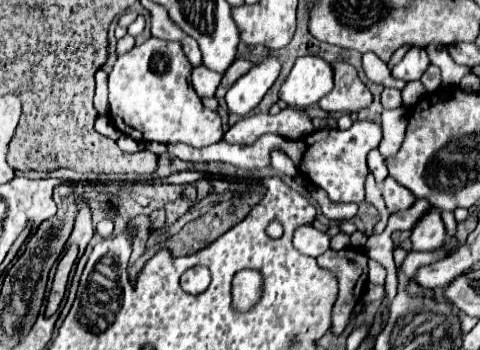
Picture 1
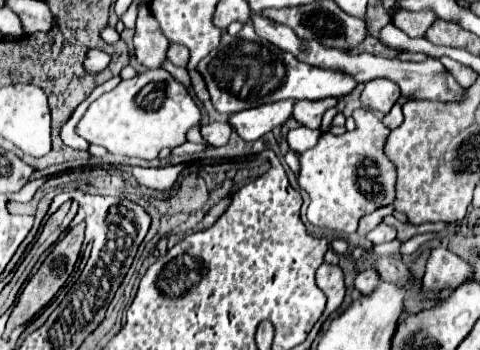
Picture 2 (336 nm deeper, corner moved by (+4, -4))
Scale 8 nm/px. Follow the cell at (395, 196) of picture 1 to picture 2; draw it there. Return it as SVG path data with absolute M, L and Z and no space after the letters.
M378 224L368 236L366 236L368 240L372 240L374 244L382 244L382 242L390 242L390 240L394 240L396 238L396 228L392 228L392 226L388 226L388 224Z

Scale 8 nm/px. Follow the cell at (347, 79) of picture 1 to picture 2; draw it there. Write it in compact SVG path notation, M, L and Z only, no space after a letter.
M324 98L324 102L304 102L304 100L298 100L298 102L294 104L292 116L294 116L300 124L304 124L304 126L308 126L308 128L318 128L320 122L322 122L324 112L326 112L328 108L334 108L336 102L338 102L336 98Z

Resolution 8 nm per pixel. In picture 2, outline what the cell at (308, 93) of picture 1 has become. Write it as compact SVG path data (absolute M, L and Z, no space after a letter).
M294 100L256 106L252 110L242 110L232 114L230 124L246 142L254 142L272 128L282 126L292 116L292 110L294 110Z

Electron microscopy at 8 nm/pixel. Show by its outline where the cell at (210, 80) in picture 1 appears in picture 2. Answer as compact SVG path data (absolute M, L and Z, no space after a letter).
M170 44L168 60L170 60L174 66L186 68L186 66L188 66L188 48L184 48L182 44Z

